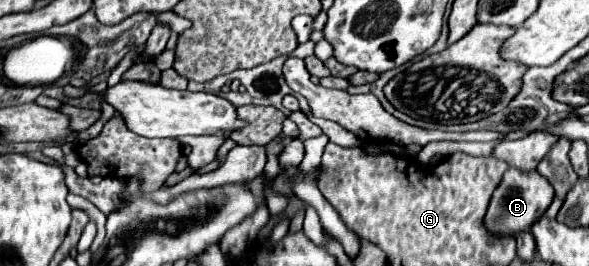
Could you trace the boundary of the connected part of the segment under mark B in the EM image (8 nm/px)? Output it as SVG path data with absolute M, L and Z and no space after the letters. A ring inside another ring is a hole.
M509 168L505 174L503 174L503 180L499 184L499 188L495 190L493 198L491 198L491 204L489 204L489 210L485 214L485 226L487 230L495 232L495 234L501 234L501 236L513 236L517 232L523 232L523 230L529 230L531 224L545 214L545 210L549 208L551 200L553 200L553 190L551 190L551 184L541 176L541 174L523 174L523 170L515 170L515 168Z

